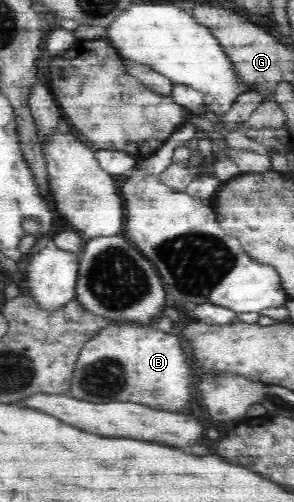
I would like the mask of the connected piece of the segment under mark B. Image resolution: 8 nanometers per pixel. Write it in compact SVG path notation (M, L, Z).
M107 320L80 345L69 381L70 397L103 404L108 401L132 401L162 409L181 410L189 400L194 378L184 357L180 339L140 321Z

